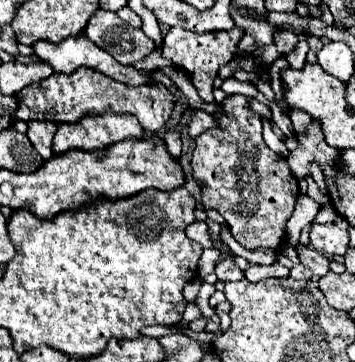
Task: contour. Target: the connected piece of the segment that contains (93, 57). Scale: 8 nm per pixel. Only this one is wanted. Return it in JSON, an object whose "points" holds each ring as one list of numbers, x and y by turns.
{"points":[[85,32,77,34,77,36,69,36,67,40,63,40,61,44,49,44,45,40,41,42,35,42,33,44,33,54,43,60,43,62,49,62,53,66,55,72,63,72,63,74,69,74,69,72,75,72,79,66,87,66,87,68,93,68,105,76,109,76,111,80,117,80,121,84,127,84,127,86,137,86,137,84,149,84,149,74,151,72,145,72,145,70,135,70,133,66,123,66,119,64,111,54,107,54,105,50,97,48]]}

